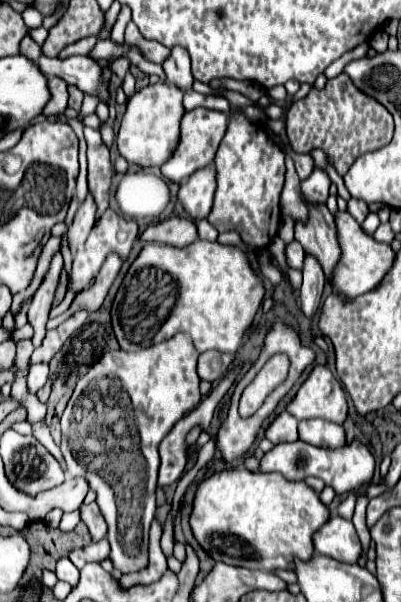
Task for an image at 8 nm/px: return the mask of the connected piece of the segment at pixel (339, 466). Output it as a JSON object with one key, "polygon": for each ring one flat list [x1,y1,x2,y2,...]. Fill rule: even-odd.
{"polygon":[[353,439,353,441,347,441,339,449,315,447,315,445,309,445,309,443,303,443,303,441,279,443,259,459,259,471,279,471,289,481,303,481,305,477,313,475,313,477,323,479,326,486,333,487,337,495,355,493,357,495,357,507,355,507,355,515,353,515,353,525,363,547,358,564,361,567,366,566,371,536,367,527,365,527,365,507,367,507,369,499,367,499,363,487,373,481,375,457,371,455,371,451,365,443,361,443,359,439]]}

